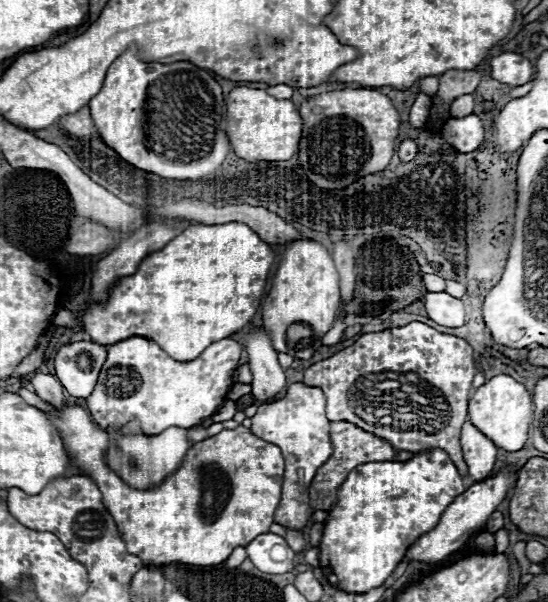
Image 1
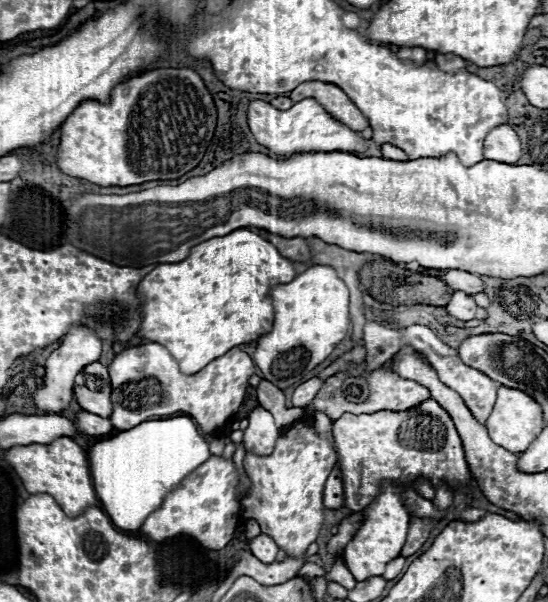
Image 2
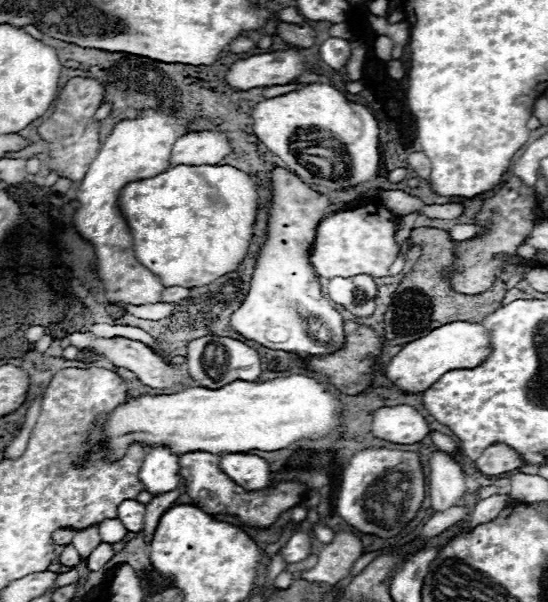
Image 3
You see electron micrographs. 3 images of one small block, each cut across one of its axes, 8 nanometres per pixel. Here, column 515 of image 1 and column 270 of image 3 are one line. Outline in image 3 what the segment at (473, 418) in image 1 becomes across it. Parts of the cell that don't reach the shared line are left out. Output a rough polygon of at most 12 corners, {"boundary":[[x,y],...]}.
{"boundary":[[302,374],[118,406],[104,432],[172,452],[282,450],[346,406]]}

